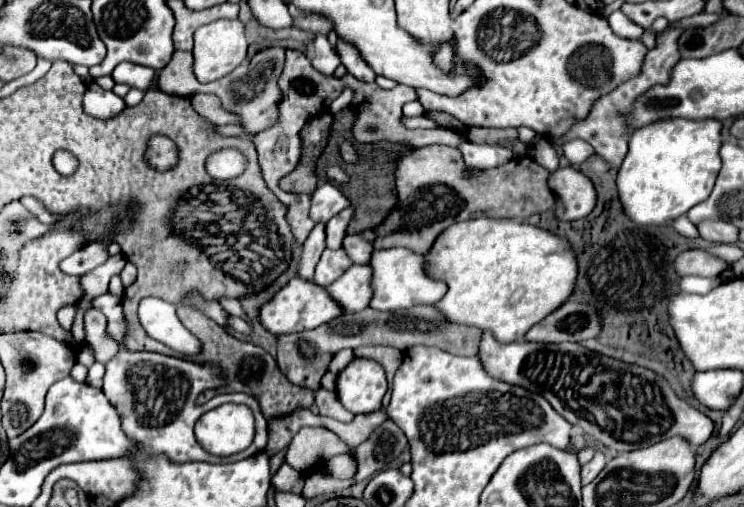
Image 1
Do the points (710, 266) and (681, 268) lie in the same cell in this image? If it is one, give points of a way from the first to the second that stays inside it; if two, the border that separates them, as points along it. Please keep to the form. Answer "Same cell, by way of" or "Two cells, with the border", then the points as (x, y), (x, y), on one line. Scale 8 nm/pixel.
Same cell, by way of (696, 267)

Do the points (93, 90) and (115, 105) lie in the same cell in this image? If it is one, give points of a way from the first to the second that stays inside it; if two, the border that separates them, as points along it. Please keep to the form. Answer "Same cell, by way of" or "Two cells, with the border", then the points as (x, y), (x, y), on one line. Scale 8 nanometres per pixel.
Same cell, by way of (102, 102)

